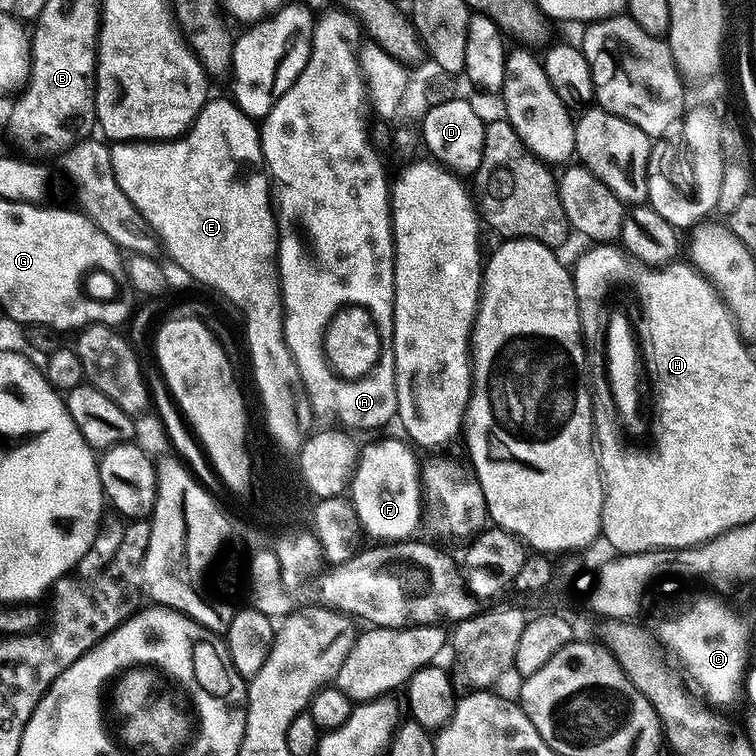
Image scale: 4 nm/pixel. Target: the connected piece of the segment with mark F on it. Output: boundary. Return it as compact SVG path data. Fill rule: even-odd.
M407 439L376 440L359 449L356 468L352 471L350 499L359 527L366 537L373 536L376 542L405 541L417 535L416 527L420 524L420 492L422 496L422 464L416 461L417 453Z

